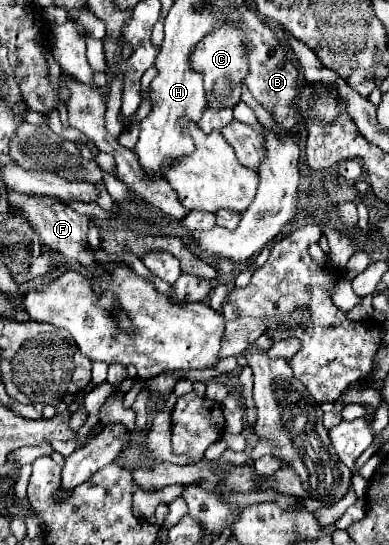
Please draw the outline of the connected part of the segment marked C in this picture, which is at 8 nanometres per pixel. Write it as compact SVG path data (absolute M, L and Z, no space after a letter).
M224 23L222 27L216 27L212 33L208 33L192 53L192 67L204 75L204 89L208 105L212 107L234 107L240 101L240 89L244 83L244 77L248 73L248 59L244 57L244 41L246 31L236 27L236 23Z

